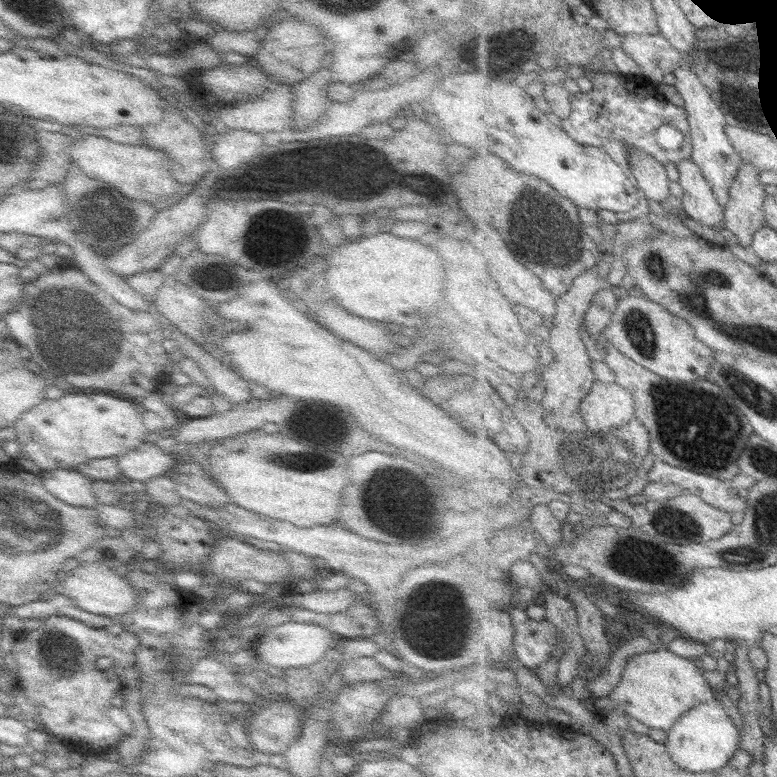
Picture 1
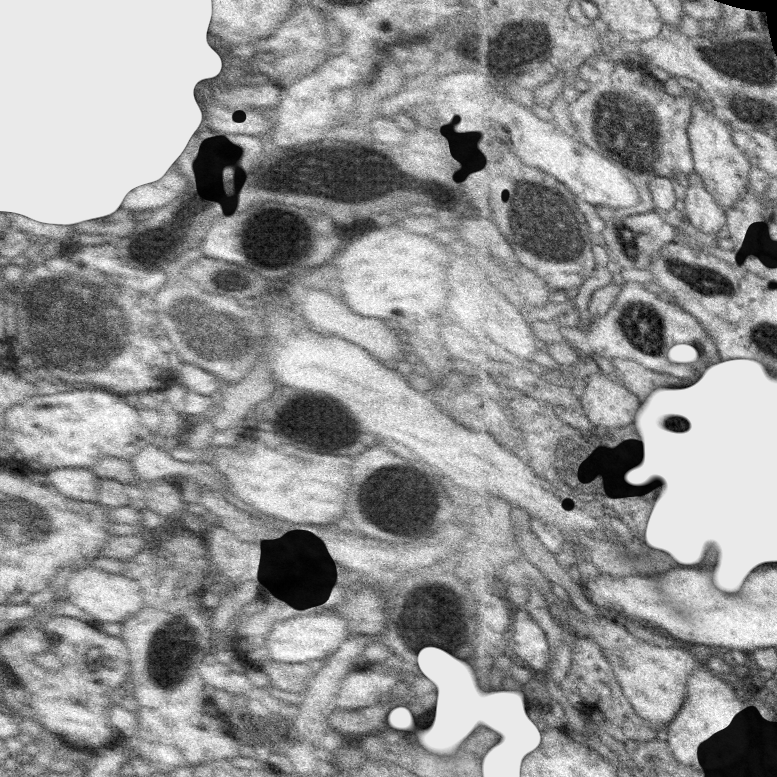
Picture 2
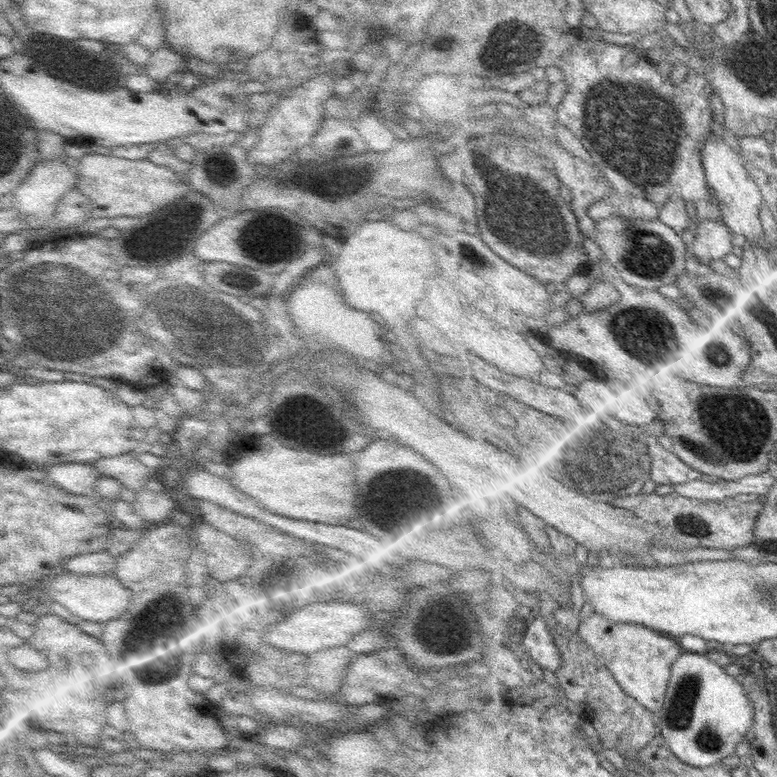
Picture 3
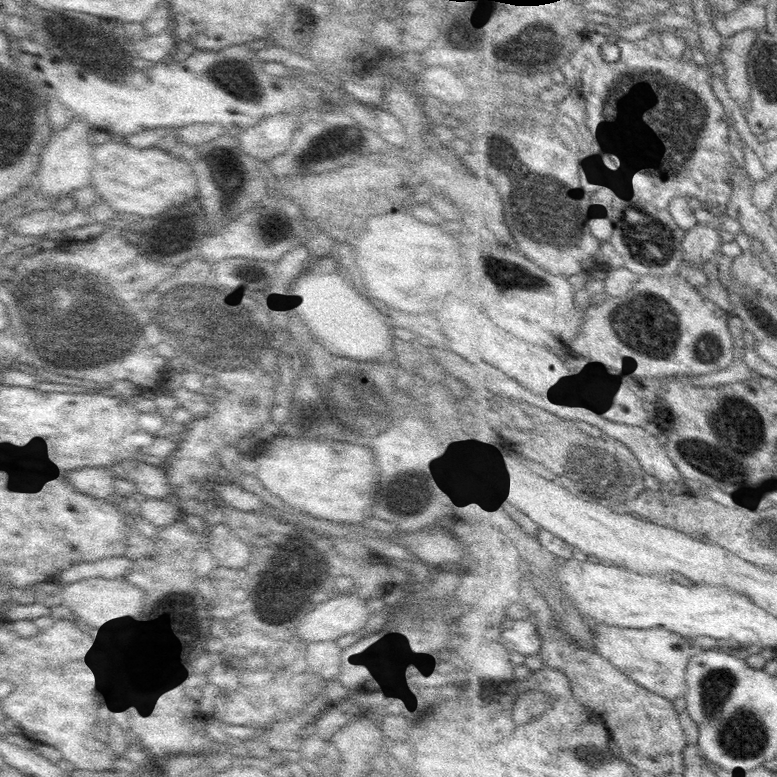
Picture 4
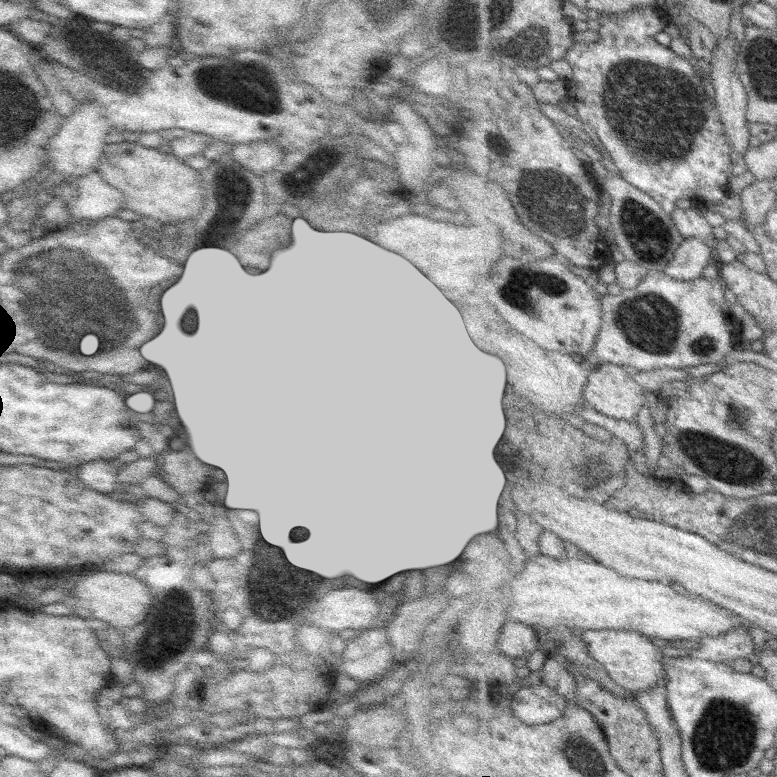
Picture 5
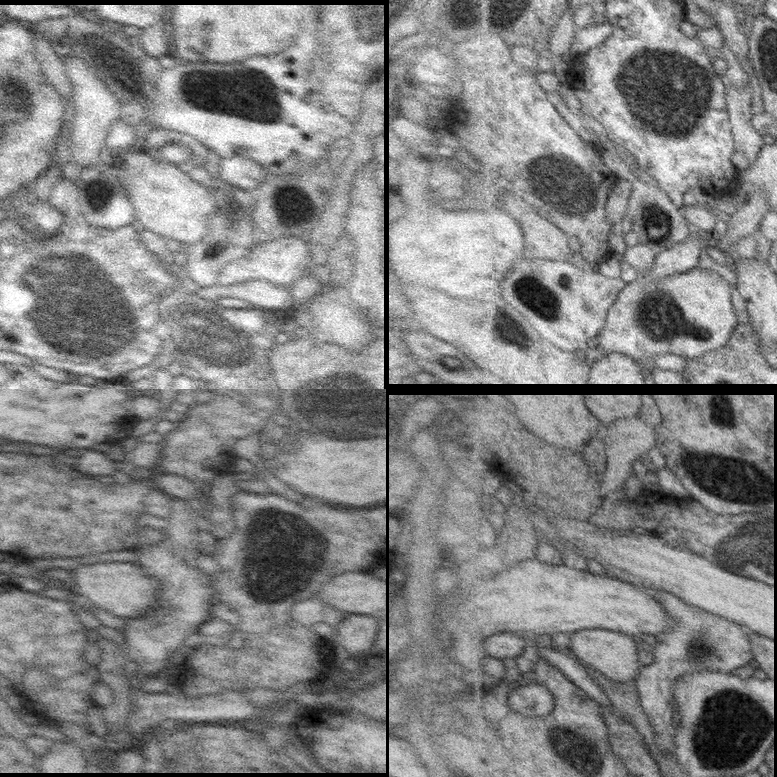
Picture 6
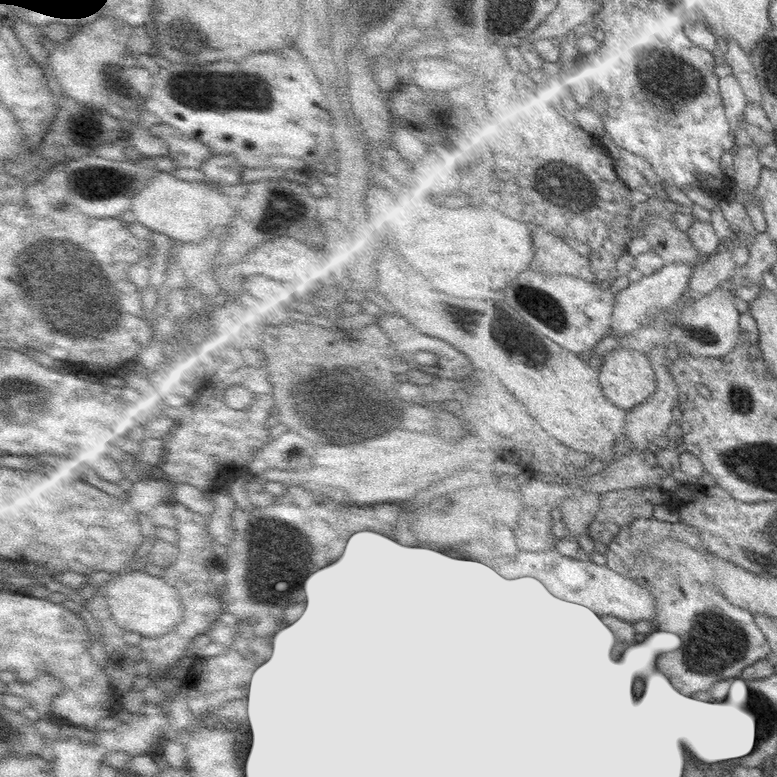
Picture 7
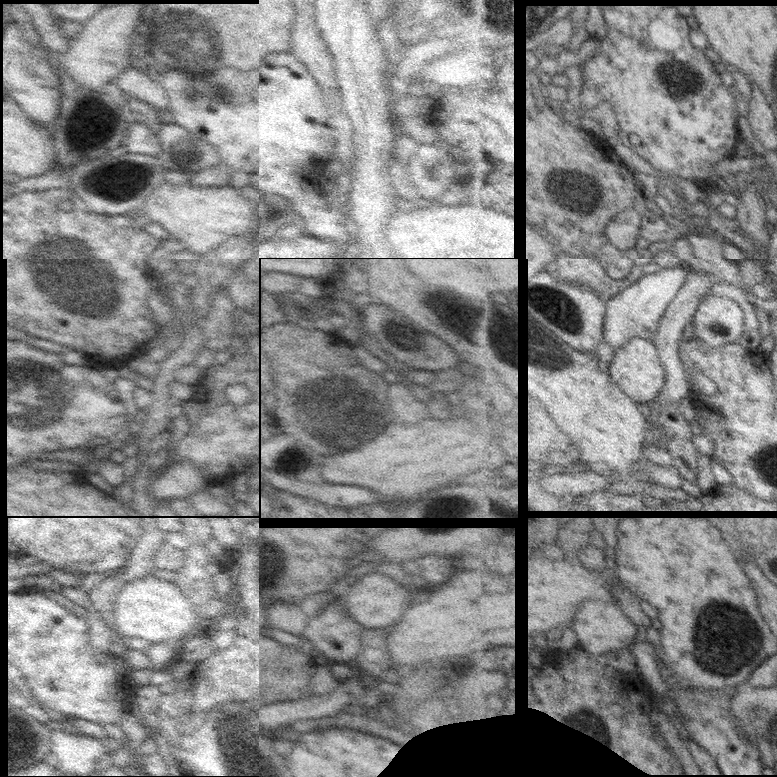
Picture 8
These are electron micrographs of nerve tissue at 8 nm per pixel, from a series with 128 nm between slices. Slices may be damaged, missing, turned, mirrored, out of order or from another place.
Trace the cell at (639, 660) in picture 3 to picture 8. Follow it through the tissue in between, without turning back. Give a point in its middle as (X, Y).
(602, 628)

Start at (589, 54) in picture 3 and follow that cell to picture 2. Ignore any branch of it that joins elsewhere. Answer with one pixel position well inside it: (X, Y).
(621, 110)

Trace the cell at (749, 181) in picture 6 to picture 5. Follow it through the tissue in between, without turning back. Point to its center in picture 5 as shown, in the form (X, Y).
(765, 163)

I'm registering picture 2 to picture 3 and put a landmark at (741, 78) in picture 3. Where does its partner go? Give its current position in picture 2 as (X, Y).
(740, 76)

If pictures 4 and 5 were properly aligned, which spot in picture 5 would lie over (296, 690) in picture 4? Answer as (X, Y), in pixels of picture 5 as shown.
(300, 691)

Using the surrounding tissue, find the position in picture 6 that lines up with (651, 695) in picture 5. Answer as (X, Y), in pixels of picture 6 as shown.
(646, 695)

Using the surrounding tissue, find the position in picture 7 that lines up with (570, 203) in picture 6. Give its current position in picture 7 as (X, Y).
(569, 210)

